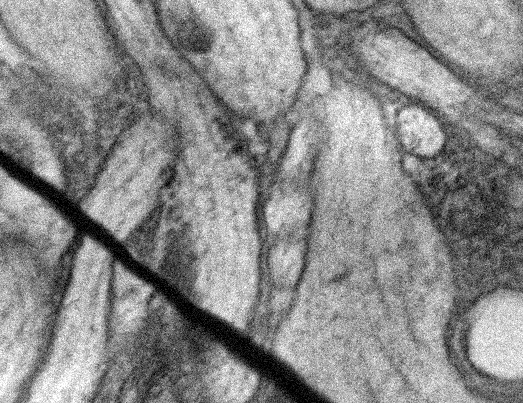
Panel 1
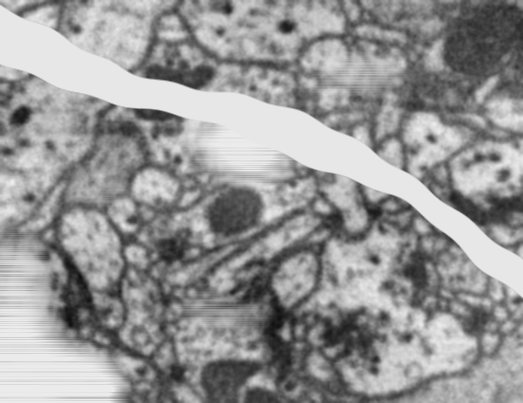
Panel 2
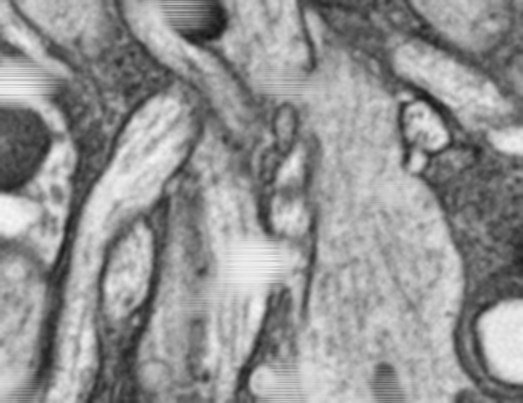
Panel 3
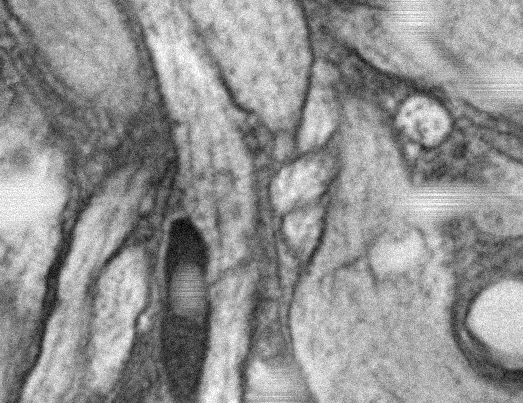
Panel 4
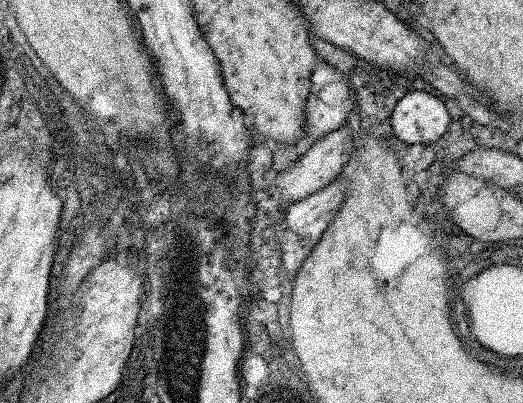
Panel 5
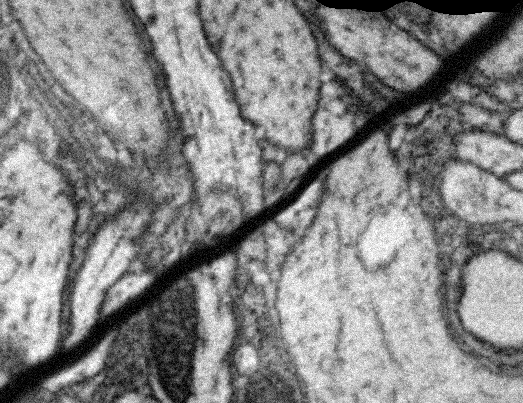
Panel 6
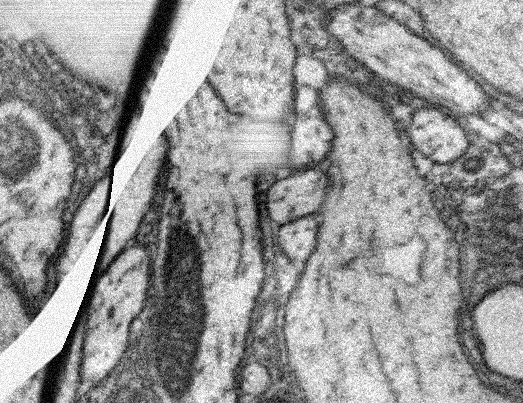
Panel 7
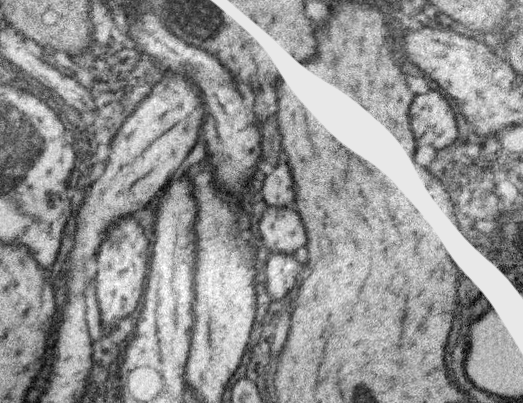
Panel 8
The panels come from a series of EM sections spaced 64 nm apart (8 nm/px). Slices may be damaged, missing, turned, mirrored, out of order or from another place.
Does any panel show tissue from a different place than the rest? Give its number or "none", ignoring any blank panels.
2

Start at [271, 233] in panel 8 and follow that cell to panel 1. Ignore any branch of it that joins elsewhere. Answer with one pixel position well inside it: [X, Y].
[290, 209]

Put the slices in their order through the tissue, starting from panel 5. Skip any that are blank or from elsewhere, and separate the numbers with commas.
5, 6, 4, 7, 1, 3, 8

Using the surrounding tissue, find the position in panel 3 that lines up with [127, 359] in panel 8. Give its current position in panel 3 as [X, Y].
[134, 352]

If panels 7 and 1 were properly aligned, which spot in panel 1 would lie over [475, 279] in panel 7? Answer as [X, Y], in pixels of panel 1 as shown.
[466, 282]

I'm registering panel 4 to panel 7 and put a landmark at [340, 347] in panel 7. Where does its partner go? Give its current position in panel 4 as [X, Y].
[342, 344]

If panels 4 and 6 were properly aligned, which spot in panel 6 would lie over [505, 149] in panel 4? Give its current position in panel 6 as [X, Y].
[488, 127]

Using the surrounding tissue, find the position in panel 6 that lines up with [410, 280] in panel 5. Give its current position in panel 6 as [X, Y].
[399, 266]

